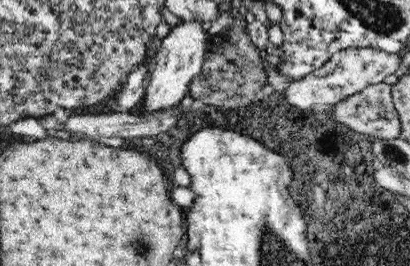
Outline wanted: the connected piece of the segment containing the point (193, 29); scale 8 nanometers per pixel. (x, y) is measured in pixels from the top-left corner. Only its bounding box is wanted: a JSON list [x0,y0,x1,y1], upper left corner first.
[143,20,208,114]

